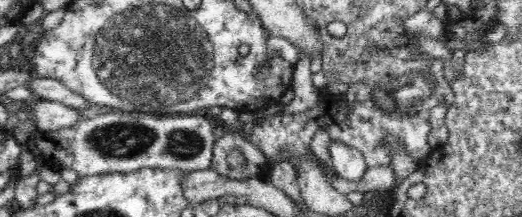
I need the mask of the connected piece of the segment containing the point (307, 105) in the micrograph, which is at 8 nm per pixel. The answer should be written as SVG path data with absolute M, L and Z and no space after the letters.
M305 51L294 62L292 89L294 97L281 113L299 114L318 105L321 90L313 84L309 55Z

